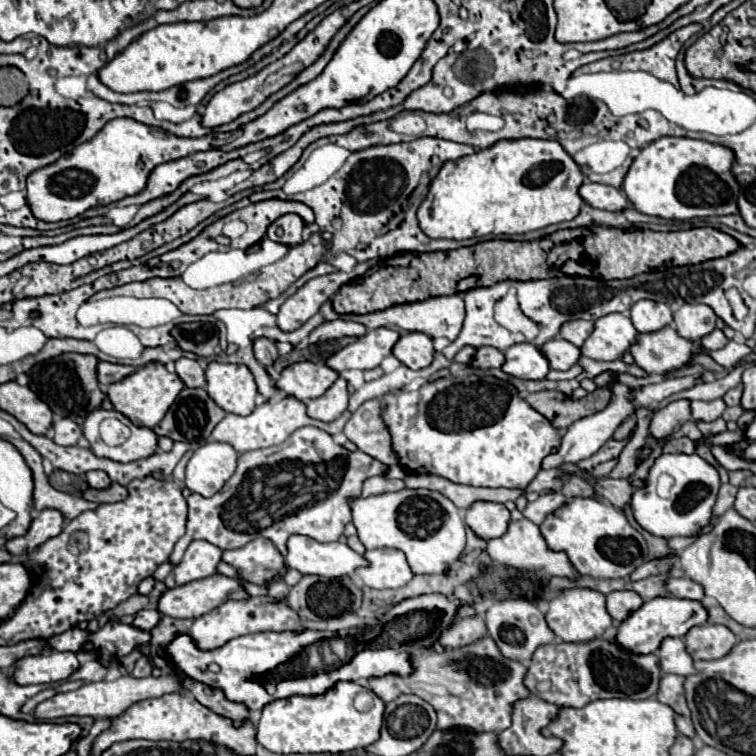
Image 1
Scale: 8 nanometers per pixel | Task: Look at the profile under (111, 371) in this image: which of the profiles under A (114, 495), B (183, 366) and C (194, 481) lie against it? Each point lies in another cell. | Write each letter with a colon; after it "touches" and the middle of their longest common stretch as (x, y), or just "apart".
A: apart
B: apart
C: apart

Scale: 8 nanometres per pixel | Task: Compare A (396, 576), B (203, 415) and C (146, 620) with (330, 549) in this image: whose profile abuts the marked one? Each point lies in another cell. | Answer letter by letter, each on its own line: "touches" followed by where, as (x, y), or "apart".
A: touches (360, 566)
B: apart
C: apart

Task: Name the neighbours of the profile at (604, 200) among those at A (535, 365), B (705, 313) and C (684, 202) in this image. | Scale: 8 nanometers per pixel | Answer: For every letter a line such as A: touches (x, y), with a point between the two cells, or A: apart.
A: apart
B: apart
C: touches (625, 194)

